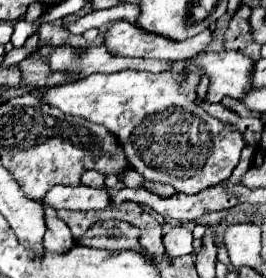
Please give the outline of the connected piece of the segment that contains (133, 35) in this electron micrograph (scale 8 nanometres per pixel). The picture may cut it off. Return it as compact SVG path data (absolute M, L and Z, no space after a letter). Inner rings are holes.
M116 21L104 31L104 45L112 57L156 57L156 59L190 59L212 41L210 29L186 41L170 41L154 33L144 33L128 21Z

